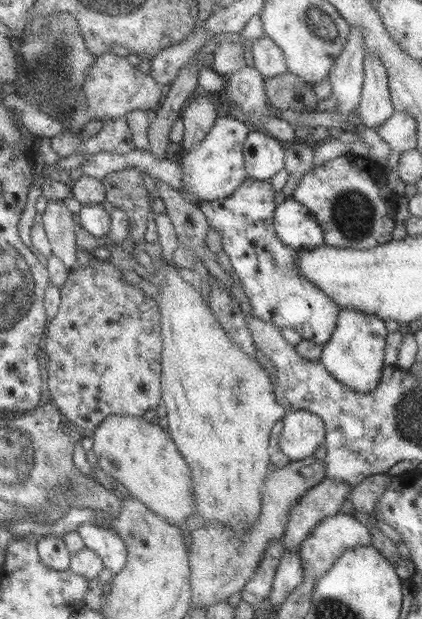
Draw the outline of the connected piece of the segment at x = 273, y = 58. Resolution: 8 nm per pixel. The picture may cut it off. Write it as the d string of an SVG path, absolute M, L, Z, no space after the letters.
M263 35L260 39L249 44L253 52L255 66L264 74L265 79L288 72L288 63L277 44L271 37Z

